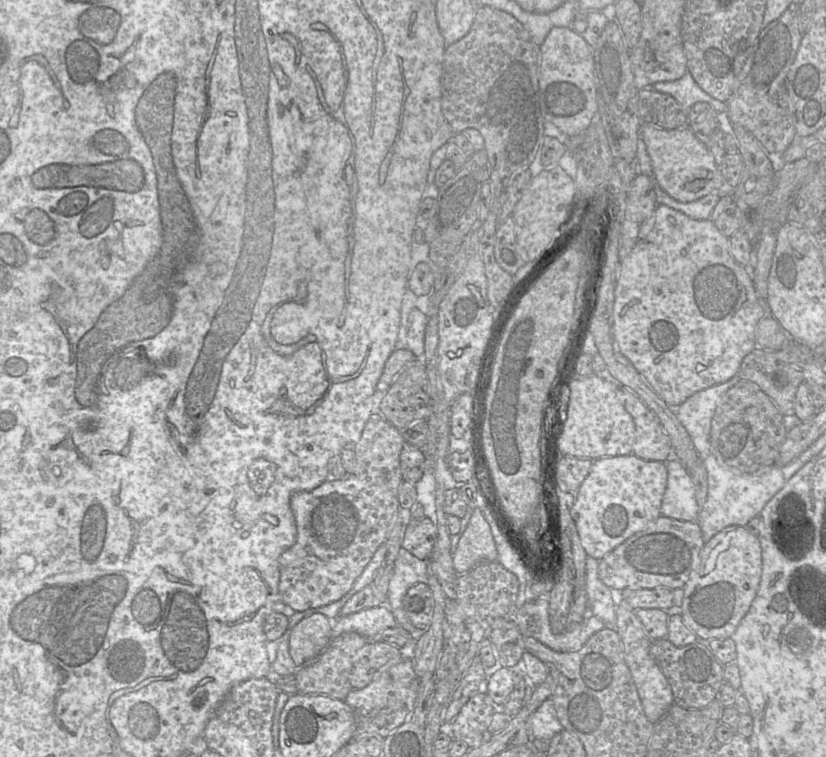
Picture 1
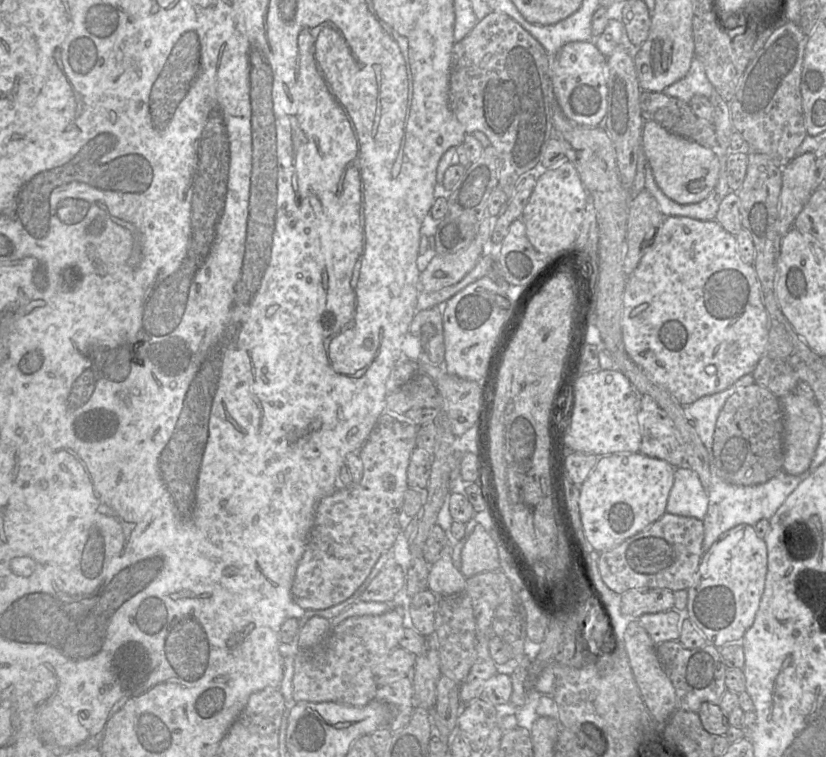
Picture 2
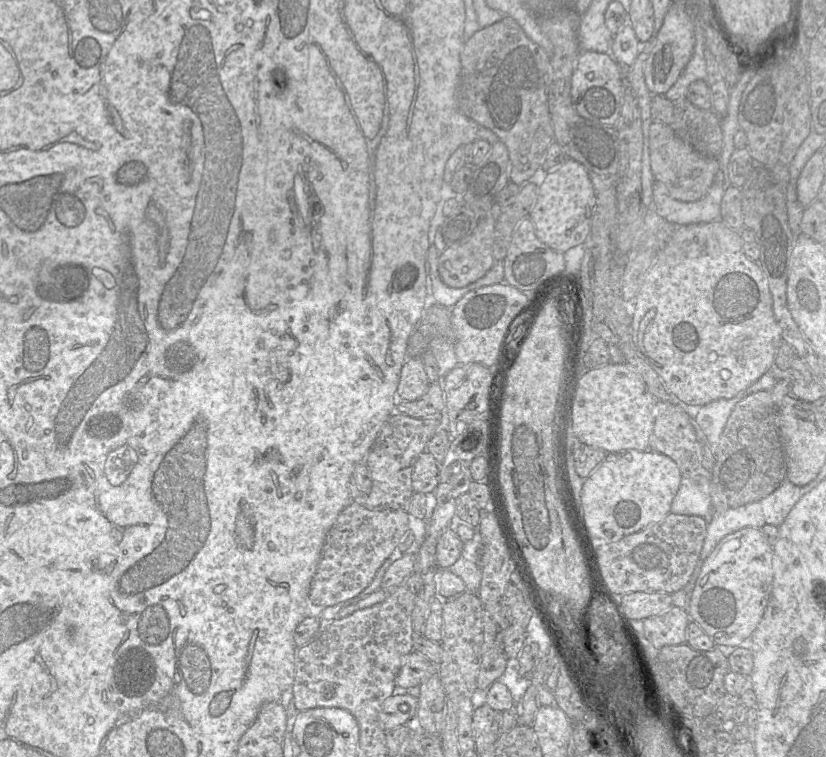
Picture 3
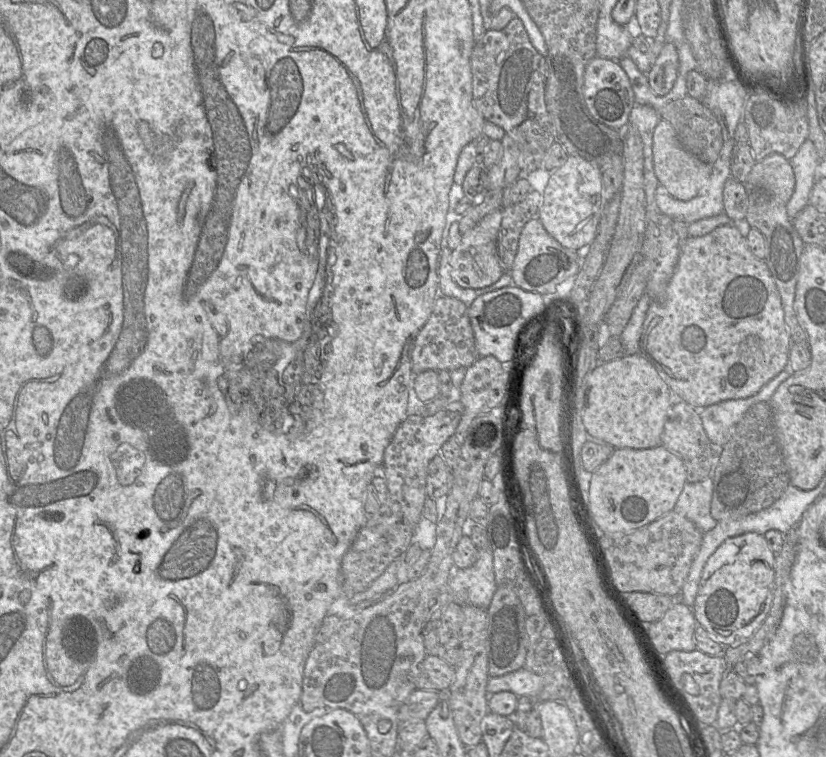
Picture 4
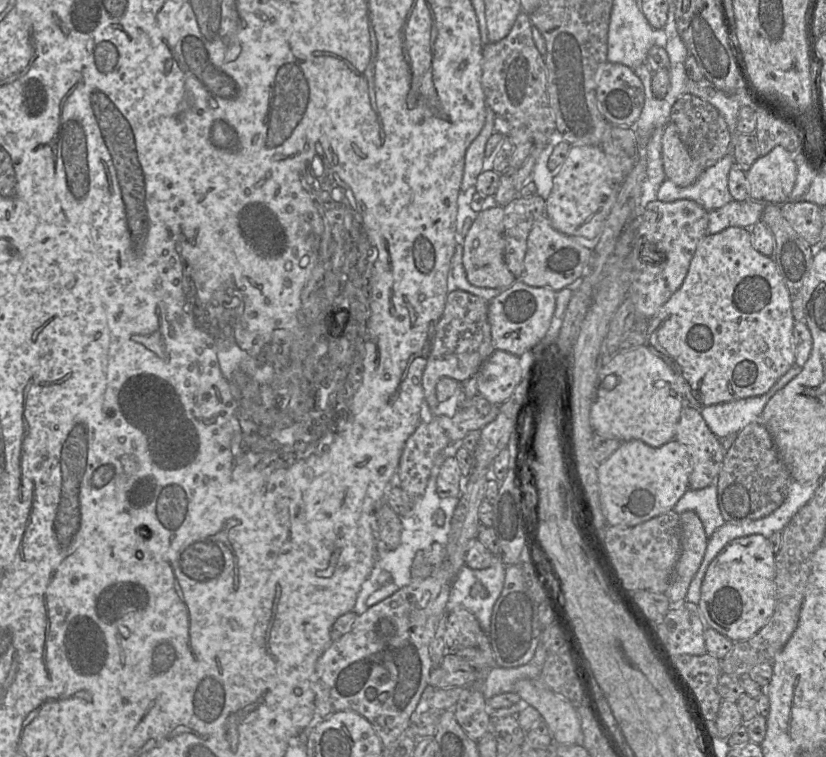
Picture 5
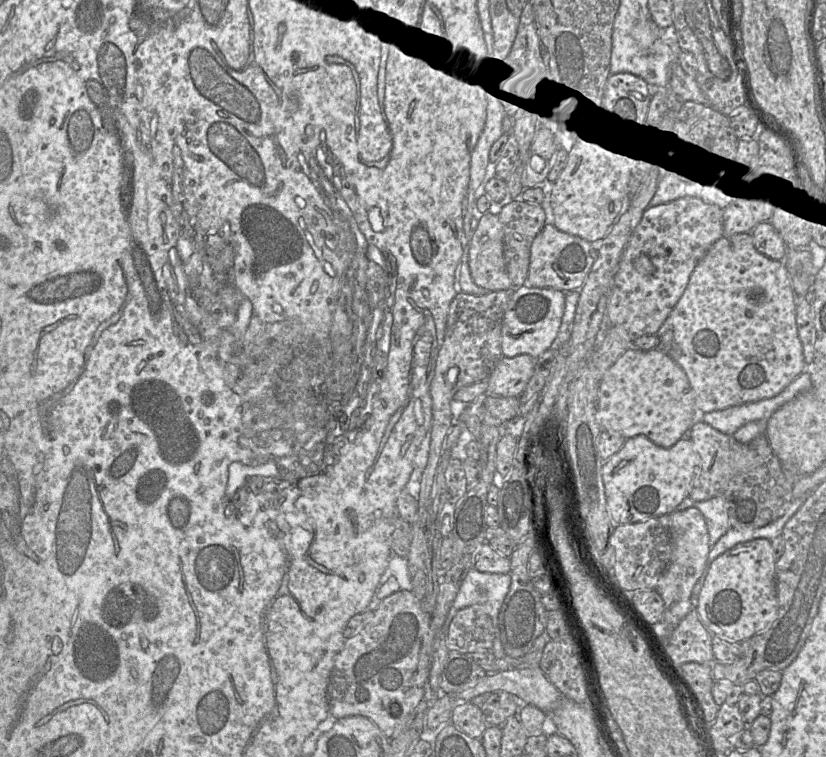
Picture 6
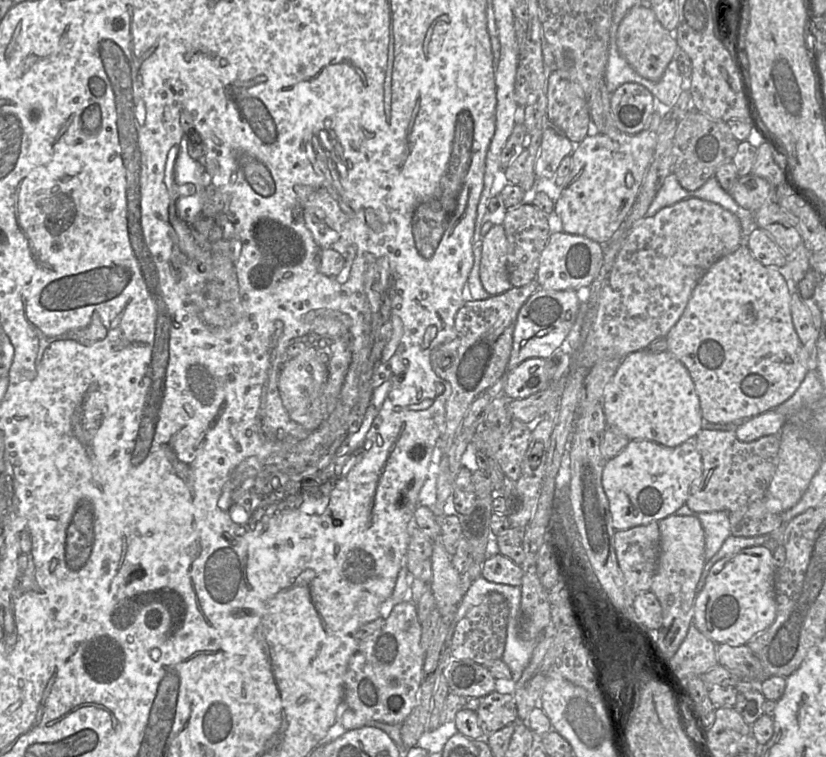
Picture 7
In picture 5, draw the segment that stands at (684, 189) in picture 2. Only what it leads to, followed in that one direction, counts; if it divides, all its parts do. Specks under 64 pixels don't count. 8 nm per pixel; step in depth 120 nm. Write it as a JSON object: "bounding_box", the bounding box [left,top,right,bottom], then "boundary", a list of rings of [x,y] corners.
{"bounding_box":[661,122,702,187],"boundary":[[[669,122],[664,127],[661,144],[663,170],[666,179],[679,187],[693,184],[702,171],[688,154],[673,123]]]}

